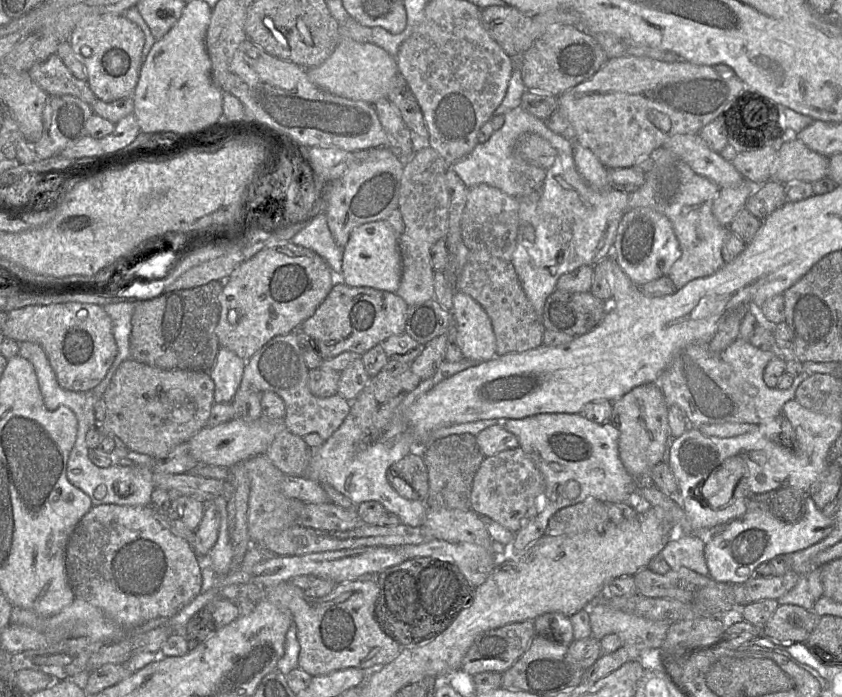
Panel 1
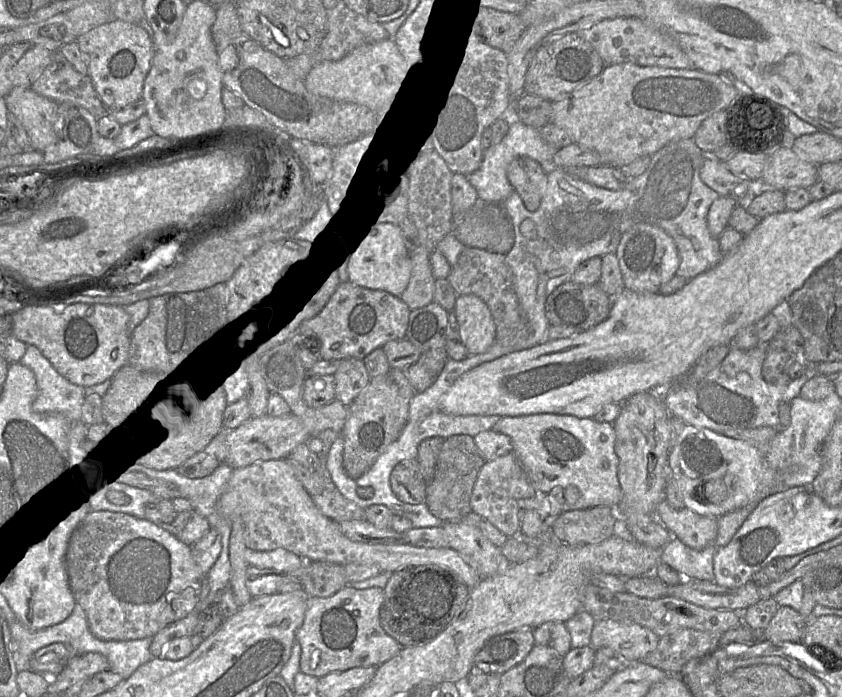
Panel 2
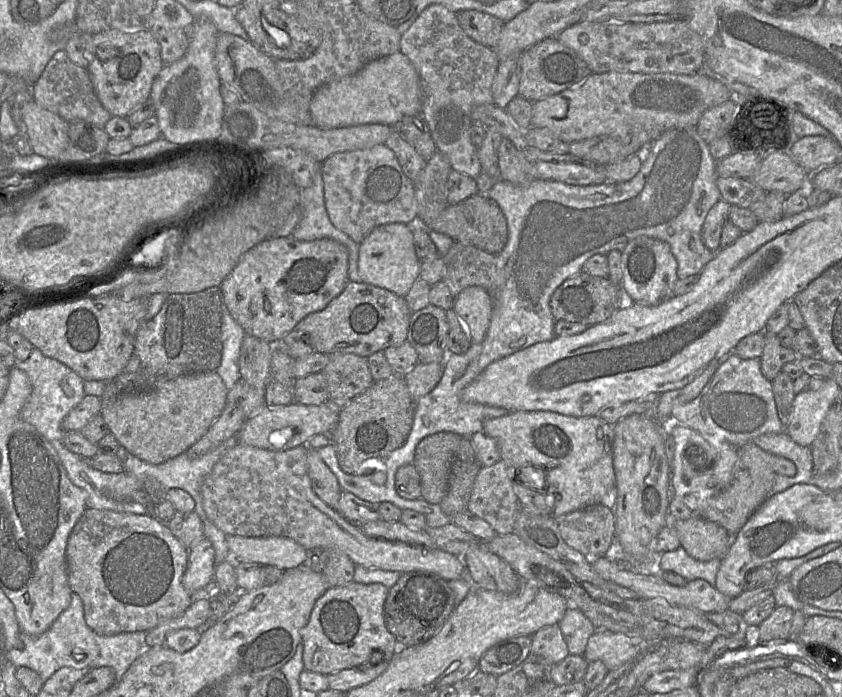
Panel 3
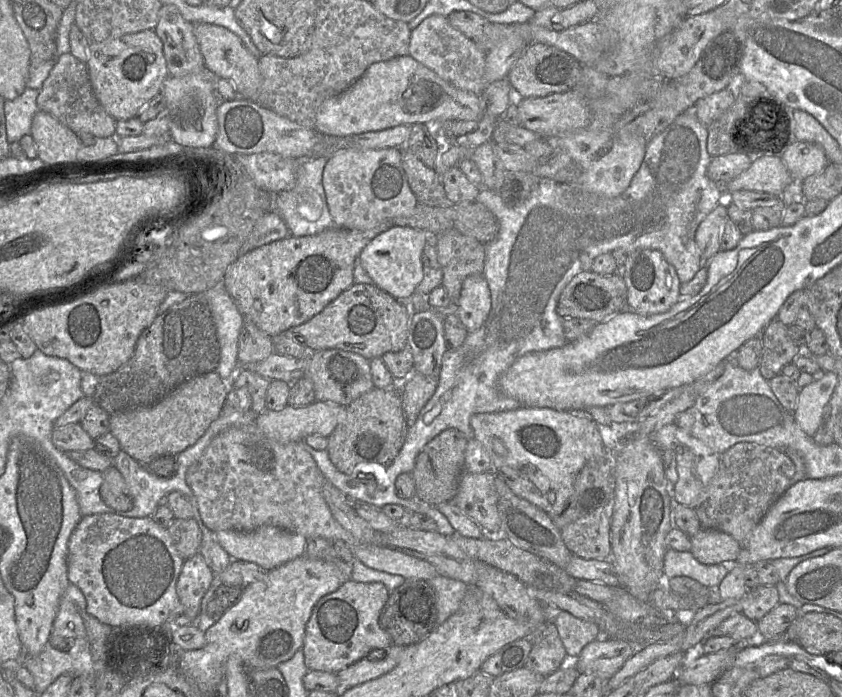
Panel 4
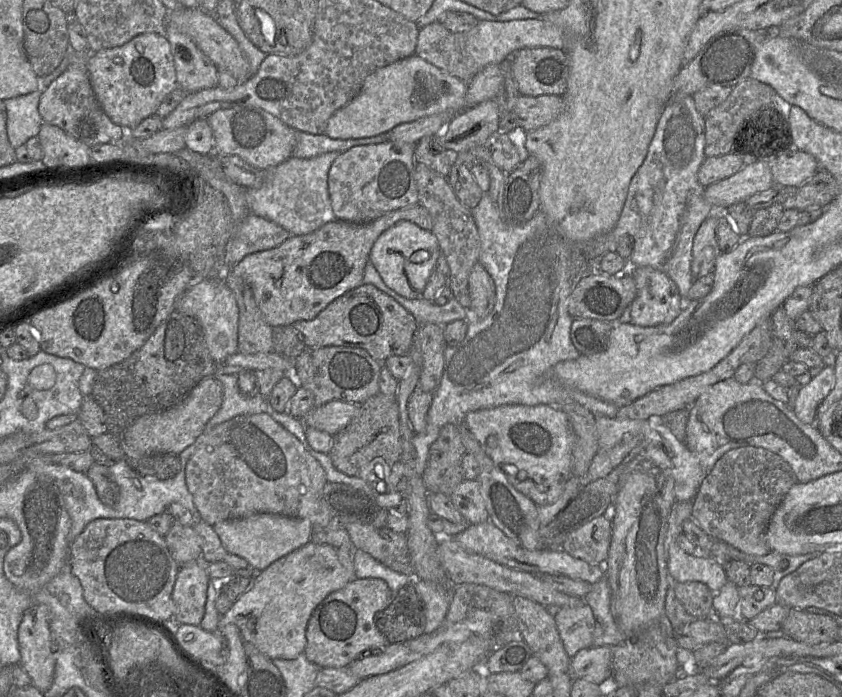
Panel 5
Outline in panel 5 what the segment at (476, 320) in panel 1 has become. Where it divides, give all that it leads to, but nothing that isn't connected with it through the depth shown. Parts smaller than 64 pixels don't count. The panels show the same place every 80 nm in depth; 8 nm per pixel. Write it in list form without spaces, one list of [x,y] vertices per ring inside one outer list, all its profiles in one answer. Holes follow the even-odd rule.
[[[477,262],[468,278],[471,304],[468,308],[468,322],[481,320],[493,309],[496,299],[495,284],[480,262]]]

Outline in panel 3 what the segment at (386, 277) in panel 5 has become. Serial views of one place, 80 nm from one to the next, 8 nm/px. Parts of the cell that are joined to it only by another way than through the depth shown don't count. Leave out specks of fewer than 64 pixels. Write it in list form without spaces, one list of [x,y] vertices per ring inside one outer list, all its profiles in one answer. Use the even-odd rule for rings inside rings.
[[[389,223],[375,227],[359,244],[358,273],[361,282],[374,285],[405,297],[420,274],[411,228],[404,223]]]

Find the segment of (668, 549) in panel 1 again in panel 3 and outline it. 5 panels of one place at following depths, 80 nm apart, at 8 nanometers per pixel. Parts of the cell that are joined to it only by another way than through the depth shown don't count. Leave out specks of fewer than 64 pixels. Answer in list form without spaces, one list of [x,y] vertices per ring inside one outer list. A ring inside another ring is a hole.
[[[682,546],[673,551],[663,552],[654,558],[654,567],[658,573],[672,571],[688,581],[702,579],[714,586],[720,563],[721,559],[718,558],[709,561],[696,560]]]

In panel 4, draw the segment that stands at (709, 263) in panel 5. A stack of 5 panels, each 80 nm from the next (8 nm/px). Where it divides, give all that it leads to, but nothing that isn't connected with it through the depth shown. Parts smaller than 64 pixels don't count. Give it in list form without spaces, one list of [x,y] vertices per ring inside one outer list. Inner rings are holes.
[[[727,201],[719,204],[700,223],[695,241],[700,250],[702,267],[720,251],[721,235],[728,219]]]

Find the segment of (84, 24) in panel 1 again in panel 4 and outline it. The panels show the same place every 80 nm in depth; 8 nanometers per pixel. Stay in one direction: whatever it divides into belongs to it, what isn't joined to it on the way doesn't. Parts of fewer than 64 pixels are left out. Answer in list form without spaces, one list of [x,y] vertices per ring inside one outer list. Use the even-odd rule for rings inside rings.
[[[153,30],[89,43],[87,69],[95,97],[116,121],[137,117],[169,76],[162,41]]]

